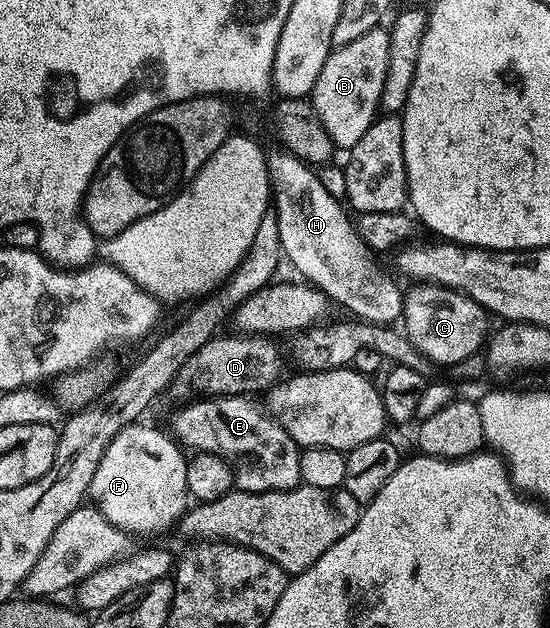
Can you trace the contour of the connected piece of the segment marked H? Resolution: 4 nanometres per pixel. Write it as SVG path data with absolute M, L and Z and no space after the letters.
M276 148L275 151L266 155L267 162L267 179L271 182L271 198L273 199L273 209L277 216L277 229L280 232L280 248L282 250L282 257L289 260L295 265L296 275L302 276L310 285L317 287L319 290L324 290L327 295L331 298L332 303L344 306L349 313L353 314L358 321L361 322L372 322L375 326L389 326L398 323L403 317L403 304L405 301L404 291L399 291L399 286L391 278L383 278L383 274L378 270L377 267L371 263L373 258L372 251L367 249L365 243L359 239L359 234L352 228L350 221L345 220L345 214L343 212L344 203L340 199L329 196L329 192L325 192L325 184L321 184L318 173L312 167L308 166L307 163L303 162L299 158L295 158L292 154L287 153L282 148Z

